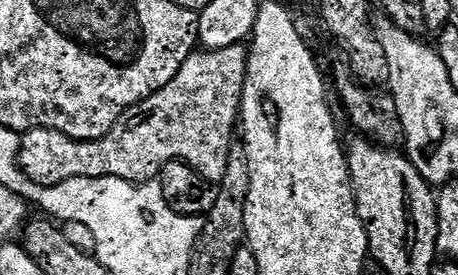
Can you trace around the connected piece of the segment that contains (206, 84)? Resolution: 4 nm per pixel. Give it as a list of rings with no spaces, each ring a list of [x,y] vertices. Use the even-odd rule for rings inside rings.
[[[242,43],[222,50],[195,51],[172,83],[142,102],[140,109],[143,113],[131,125],[123,124],[109,137],[101,137],[98,141],[73,141],[55,129],[30,129],[20,137],[18,167],[29,181],[35,181],[37,185],[65,185],[81,177],[115,177],[135,183],[150,183],[161,174],[164,166],[172,161],[181,161],[204,175],[204,179],[220,183],[228,171],[230,151],[236,145],[234,132],[237,134],[240,129],[247,60],[248,49]]]

